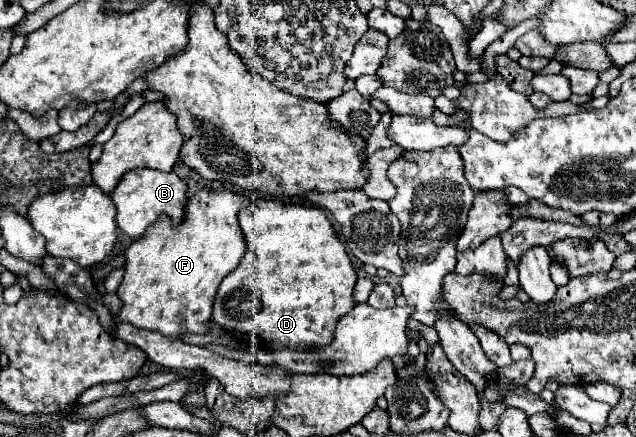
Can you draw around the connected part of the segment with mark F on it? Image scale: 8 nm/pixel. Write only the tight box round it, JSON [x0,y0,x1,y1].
[115,190,247,338]

